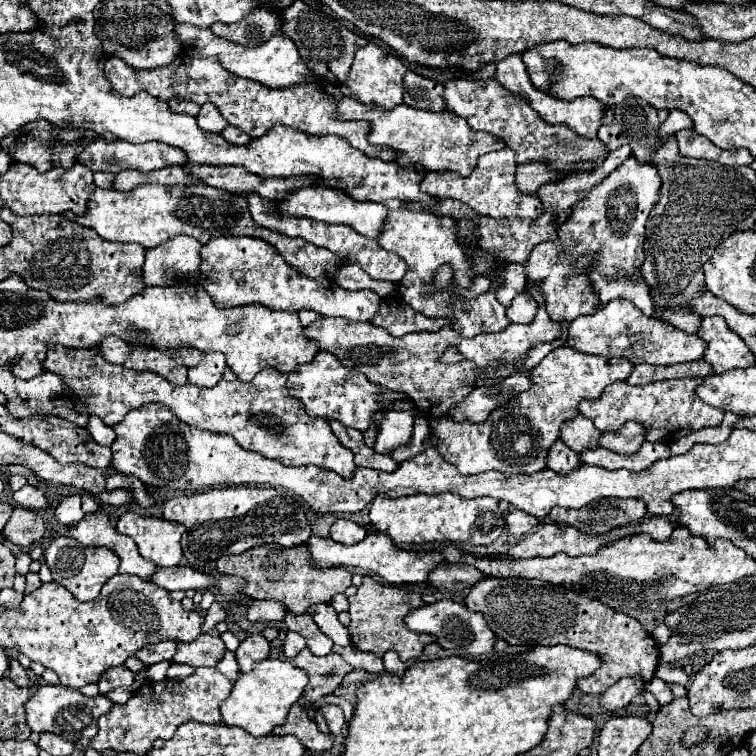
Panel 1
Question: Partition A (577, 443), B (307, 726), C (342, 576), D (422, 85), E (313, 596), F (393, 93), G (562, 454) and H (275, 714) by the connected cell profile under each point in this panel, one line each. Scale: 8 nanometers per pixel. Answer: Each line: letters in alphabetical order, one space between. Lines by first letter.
A
B
C E
D
F
G
H

